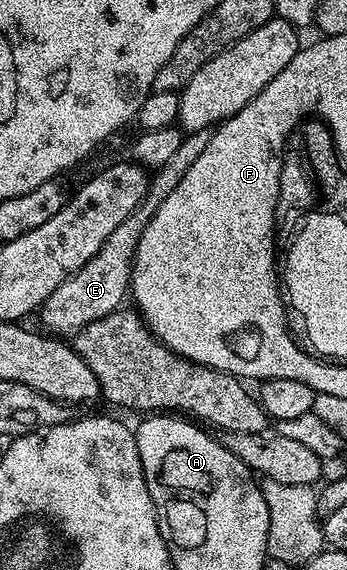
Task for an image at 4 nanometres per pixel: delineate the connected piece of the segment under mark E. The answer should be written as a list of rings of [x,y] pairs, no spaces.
[[[185,165],[181,173],[169,173],[159,167],[150,178],[150,189],[147,196],[141,202],[140,207],[127,218],[95,255],[69,280],[63,282],[45,300],[39,311],[43,326],[50,334],[59,337],[78,334],[90,323],[105,318],[107,314],[116,312],[124,304],[124,297],[128,296],[132,286],[133,268],[136,266],[138,244],[141,241],[145,224],[148,224],[157,213],[167,197],[175,191],[179,183],[185,178],[190,167]]]

